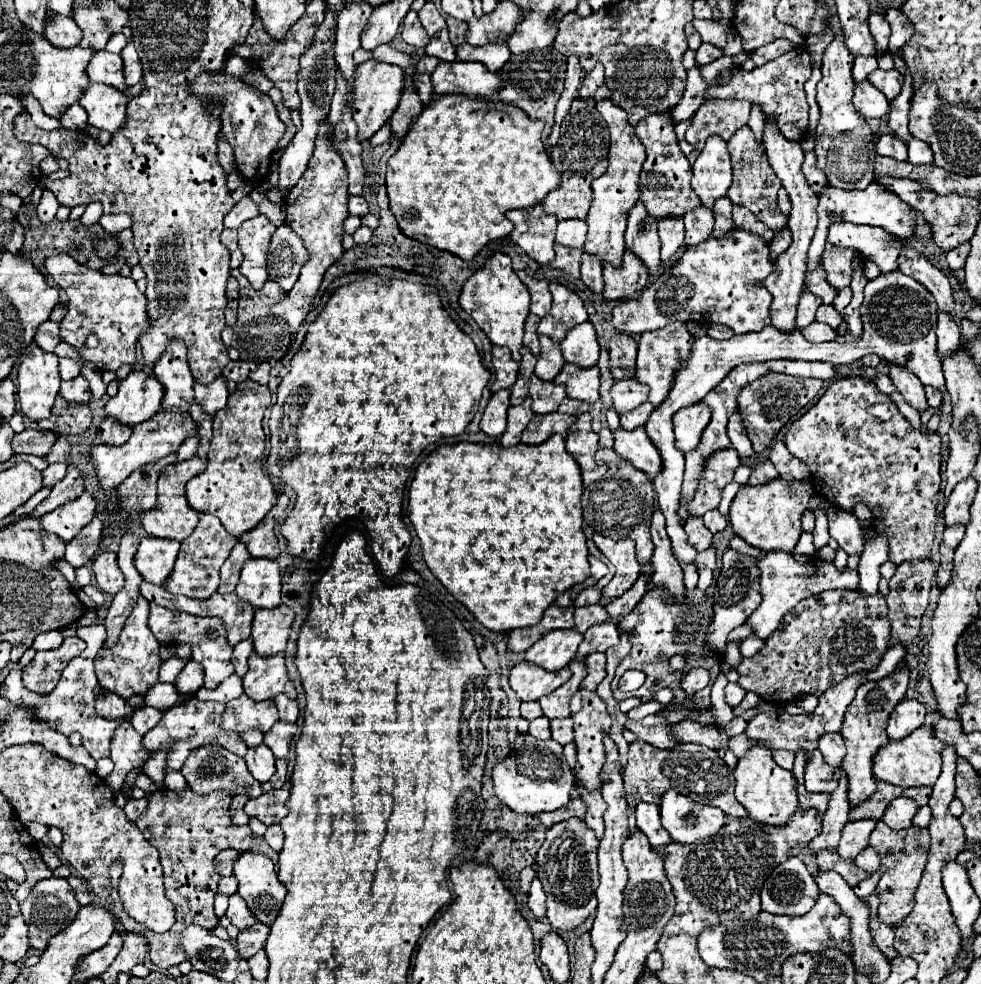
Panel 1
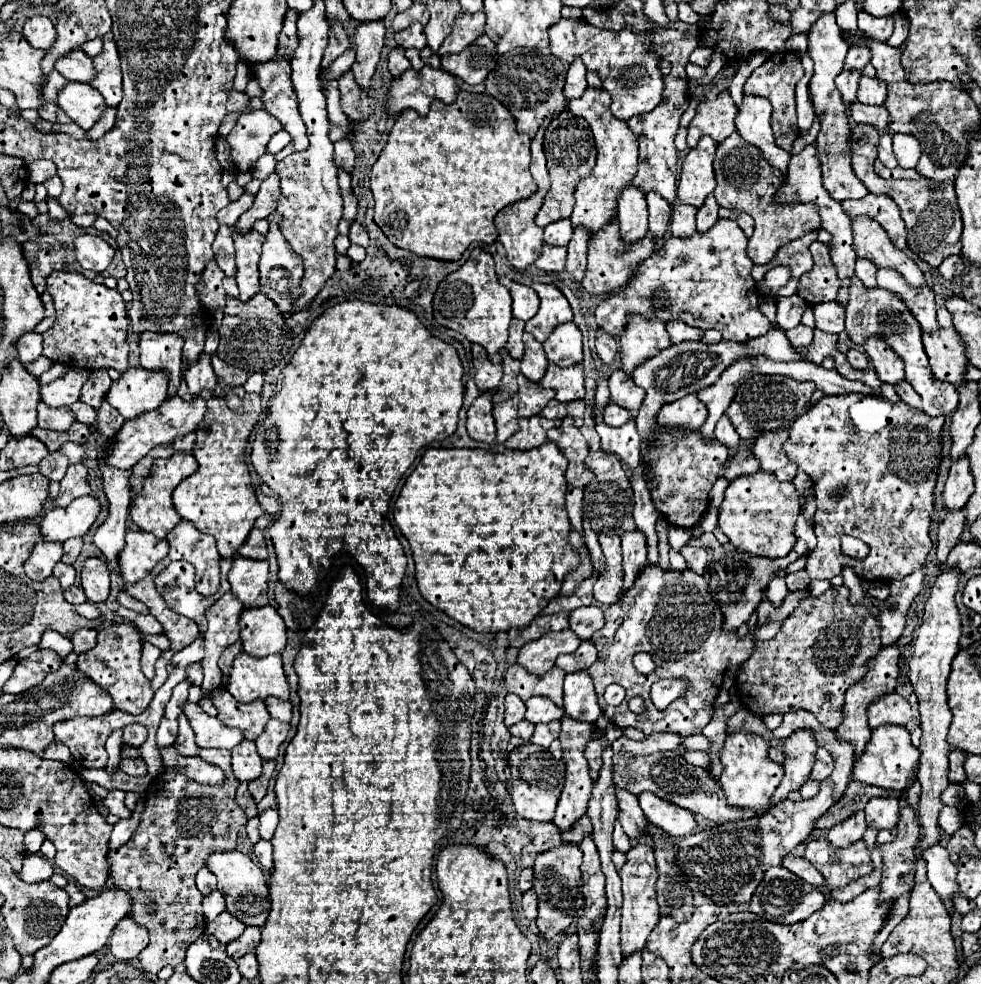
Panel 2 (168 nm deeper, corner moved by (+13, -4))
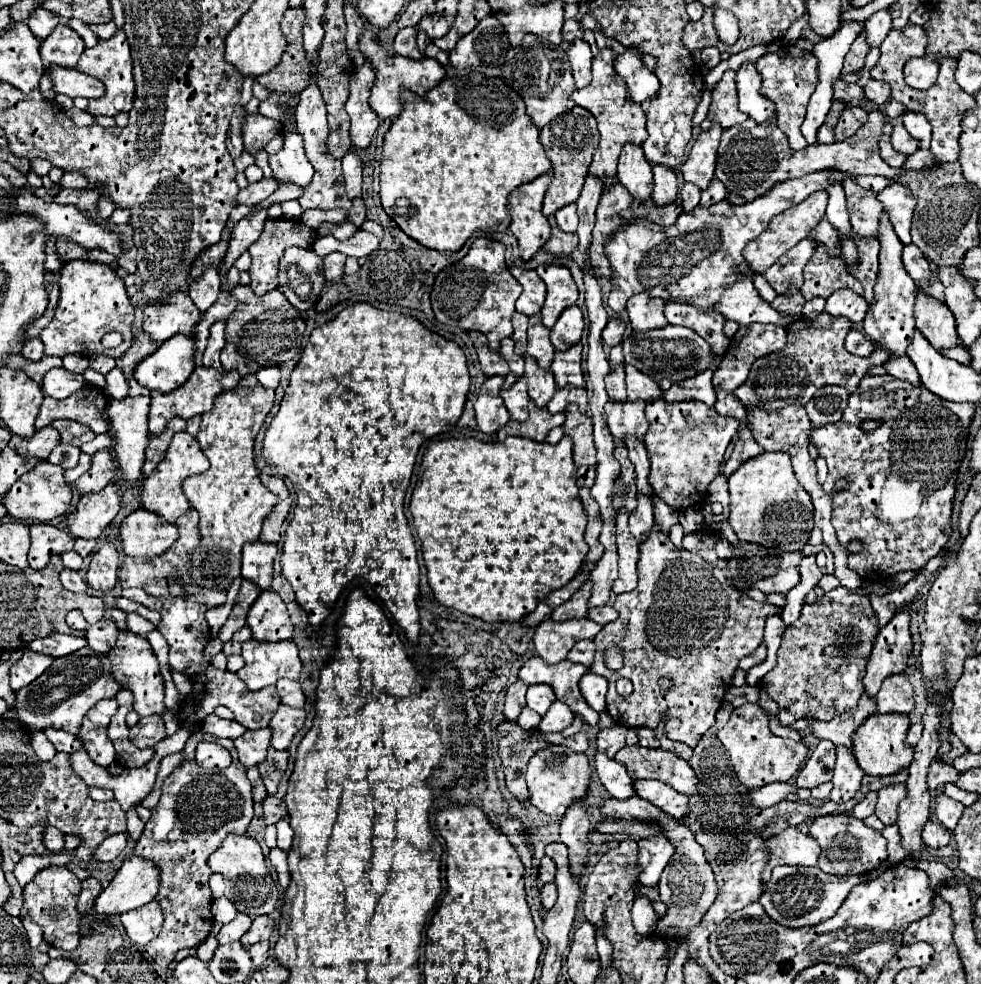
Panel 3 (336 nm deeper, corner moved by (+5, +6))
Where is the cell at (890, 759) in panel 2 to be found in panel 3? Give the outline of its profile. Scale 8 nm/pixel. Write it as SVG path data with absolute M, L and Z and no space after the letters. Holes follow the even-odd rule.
M874 713L870 715L852 735L854 743L852 743L852 753L856 757L856 763L860 765L860 769L866 775L894 775L902 769L906 769L910 765L910 757L914 753L914 749L908 749L904 745L906 733L908 733L910 721L908 715L880 715Z

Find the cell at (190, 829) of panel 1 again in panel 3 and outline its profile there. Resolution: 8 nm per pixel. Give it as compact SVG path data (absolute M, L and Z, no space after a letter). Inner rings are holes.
M196 731L190 735L182 753L186 755L186 761L164 781L162 797L152 809L152 817L134 847L134 855L152 859L160 867L162 875L156 899L160 901L164 913L164 925L158 937L146 945L148 955L162 967L168 967L180 949L198 947L210 935L214 917L210 911L212 895L208 879L212 871L206 861L210 853L222 845L226 835L244 835L254 817L252 785L246 777L244 765L238 761L234 741L216 739L210 733ZM204 739L212 739L226 747L232 755L232 765L222 771L200 767L194 761L194 751Z

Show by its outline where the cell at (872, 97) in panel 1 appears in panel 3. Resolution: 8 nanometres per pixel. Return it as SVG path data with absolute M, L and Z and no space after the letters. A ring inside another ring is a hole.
M860 31L860 35L854 39L850 51L846 53L846 61L844 61L844 67L842 67L842 75L860 71L864 67L864 59L866 59L868 51L870 51L870 45L866 43L866 31Z

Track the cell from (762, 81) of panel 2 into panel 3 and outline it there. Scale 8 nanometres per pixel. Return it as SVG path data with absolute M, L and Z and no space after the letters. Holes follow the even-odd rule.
M782 45L776 53L768 53L760 57L756 67L758 67L758 73L762 75L760 93L776 105L778 127L788 137L790 149L800 151L802 147L806 147L806 139L800 133L800 125L806 117L806 105L818 85L818 59L814 57L814 53L802 51L796 45Z

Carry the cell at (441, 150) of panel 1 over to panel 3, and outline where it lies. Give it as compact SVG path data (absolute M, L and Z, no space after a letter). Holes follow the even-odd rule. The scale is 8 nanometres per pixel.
M466 69L452 71L442 85L430 89L424 99L412 91L402 91L400 101L404 109L394 117L384 135L380 159L380 197L390 219L394 219L408 237L436 251L460 251L476 231L506 231L512 221L506 211L508 193L552 169L552 161L538 141L540 131L526 115L522 97L500 77L486 77L480 71ZM400 197L412 203L396 203Z

